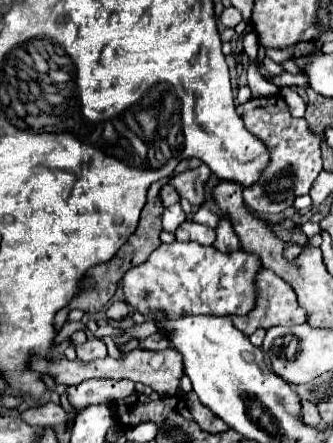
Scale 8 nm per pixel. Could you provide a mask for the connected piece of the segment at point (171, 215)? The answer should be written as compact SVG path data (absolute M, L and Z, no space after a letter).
M179 203L165 209L165 213L163 213L163 229L165 231L175 231L177 225L183 223L183 221L185 221L185 213L183 213Z

